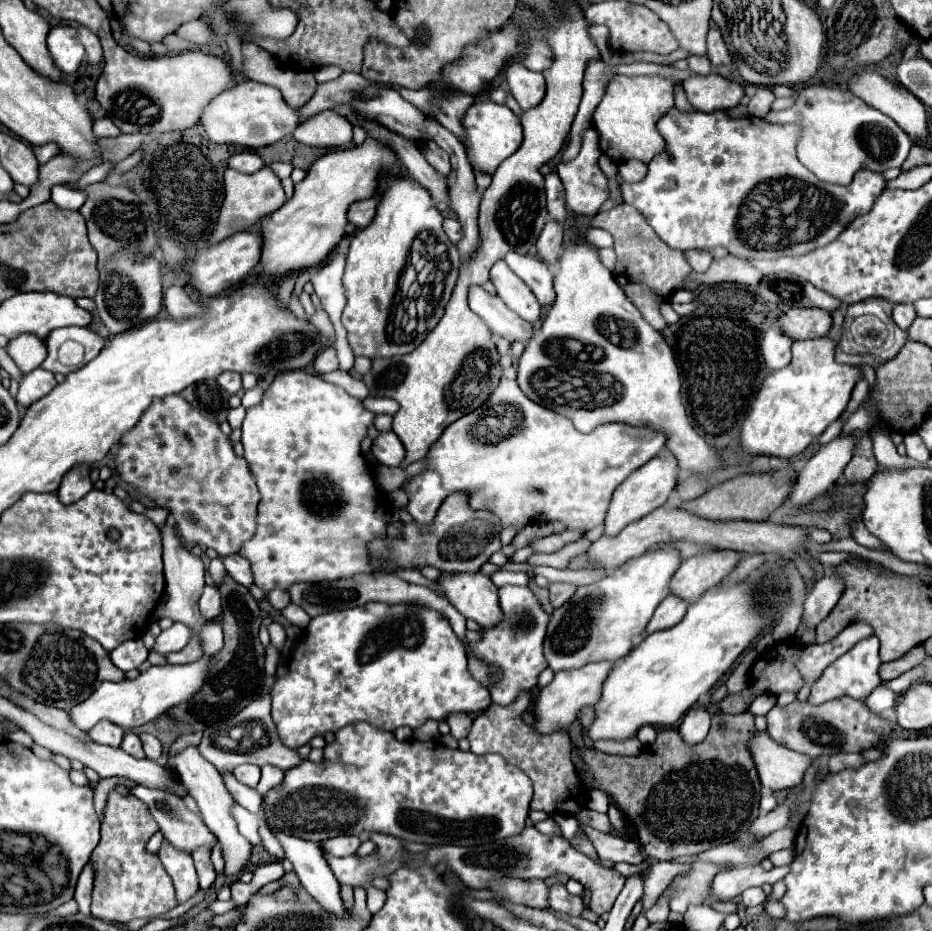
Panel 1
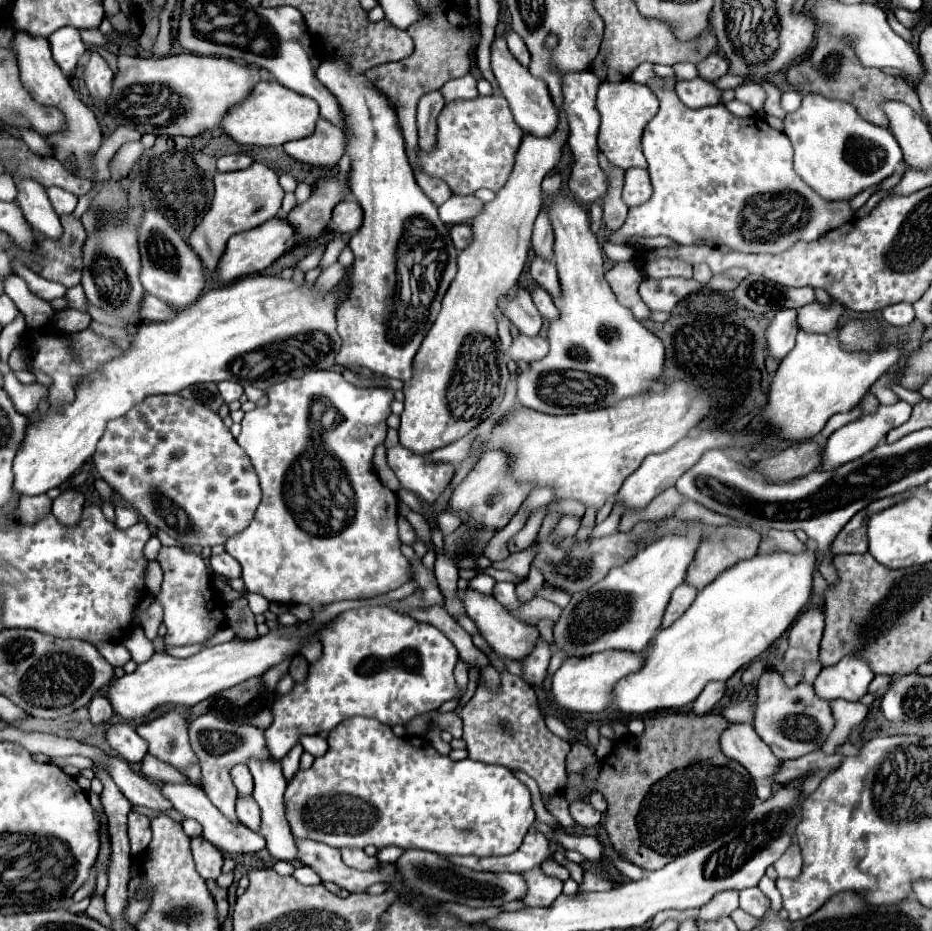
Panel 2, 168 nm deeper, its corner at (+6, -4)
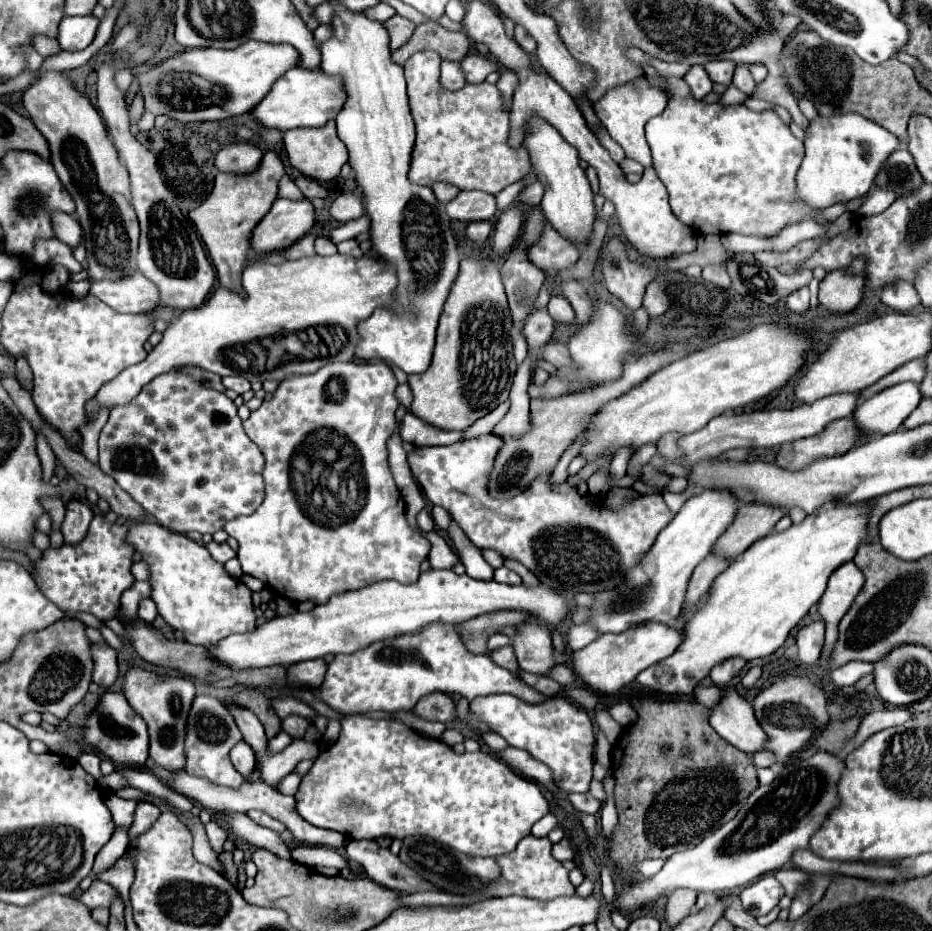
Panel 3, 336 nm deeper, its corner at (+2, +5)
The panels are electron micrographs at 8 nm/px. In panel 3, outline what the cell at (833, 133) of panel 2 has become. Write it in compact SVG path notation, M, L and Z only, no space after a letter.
M848 112L832 118L820 116L818 120L810 122L804 146L806 156L796 174L796 200L808 208L824 210L832 204L864 196L884 160L900 146L900 142L876 122Z

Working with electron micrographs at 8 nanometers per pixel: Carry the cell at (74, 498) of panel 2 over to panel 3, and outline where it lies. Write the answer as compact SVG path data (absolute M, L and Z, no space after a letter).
M72 500L66 506L66 518L64 518L62 526L60 526L60 530L64 534L64 542L66 544L80 544L86 538L92 516L94 516L94 512L92 512L92 508L88 504Z

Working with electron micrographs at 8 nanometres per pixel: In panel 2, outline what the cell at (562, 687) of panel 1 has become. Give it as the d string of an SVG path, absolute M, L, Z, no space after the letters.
M602 651L590 657L570 657L552 677L554 703L570 713L600 713L610 705L610 689L624 675L636 673L642 667L640 653L626 651Z

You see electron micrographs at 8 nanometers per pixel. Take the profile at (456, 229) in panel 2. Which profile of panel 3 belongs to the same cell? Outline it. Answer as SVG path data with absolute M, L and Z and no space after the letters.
M470 222L466 228L466 236L474 242L474 244L482 244L490 238L492 234L492 222Z

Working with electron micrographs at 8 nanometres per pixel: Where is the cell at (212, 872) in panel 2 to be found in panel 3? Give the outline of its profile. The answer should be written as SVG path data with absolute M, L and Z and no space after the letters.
M210 820L210 822L206 824L206 834L208 834L208 840L210 840L212 848L214 848L216 852L222 852L222 844L226 842L228 832L226 832L220 824L216 824L216 822Z

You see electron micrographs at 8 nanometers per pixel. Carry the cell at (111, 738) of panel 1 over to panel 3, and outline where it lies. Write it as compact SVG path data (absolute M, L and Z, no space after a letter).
M90 644L90 646L92 646L92 660L94 660L92 680L102 688L112 688L112 684L118 678L116 650L108 644Z

